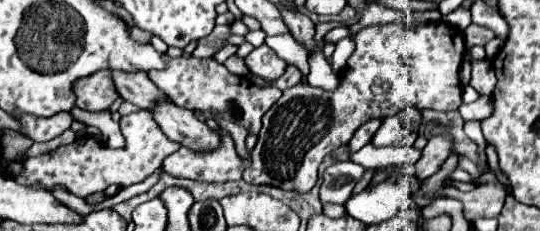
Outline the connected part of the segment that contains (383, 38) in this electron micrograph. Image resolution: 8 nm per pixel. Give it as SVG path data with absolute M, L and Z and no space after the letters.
M433 21L427 25L373 25L357 35L353 35L357 49L347 60L347 67L341 71L339 85L335 91L325 91L311 87L307 81L301 81L283 91L281 99L263 115L263 127L259 131L259 141L251 151L251 165L245 169L243 179L255 185L275 185L281 189L309 191L317 183L317 169L325 155L333 153L337 147L347 145L359 125L377 117L385 119L401 113L407 107L415 109L433 109L433 111L451 111L457 109L461 101L461 81L459 67L465 55L463 33L447 25L445 21Z

